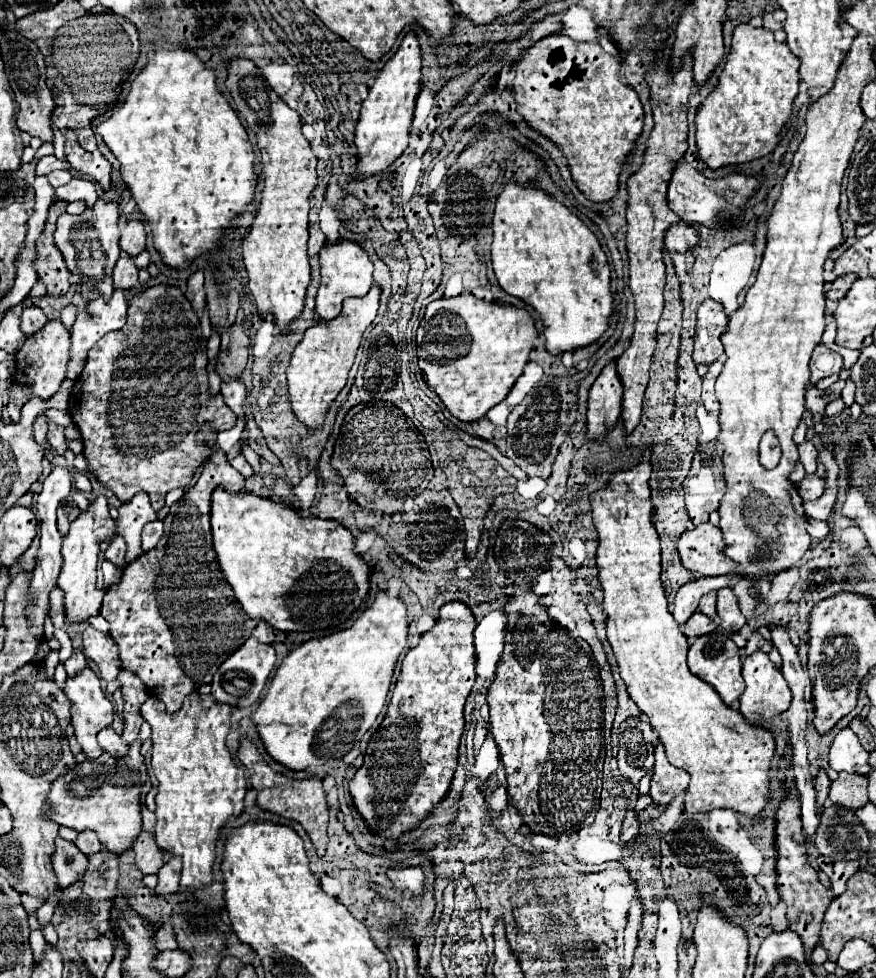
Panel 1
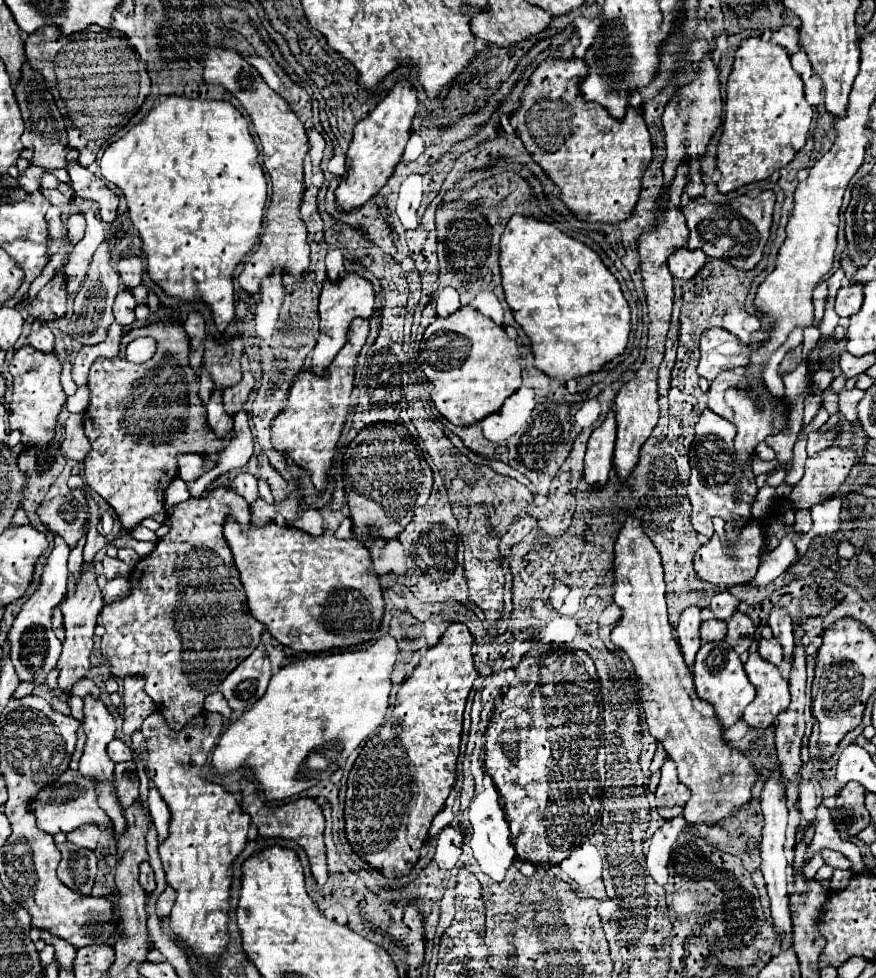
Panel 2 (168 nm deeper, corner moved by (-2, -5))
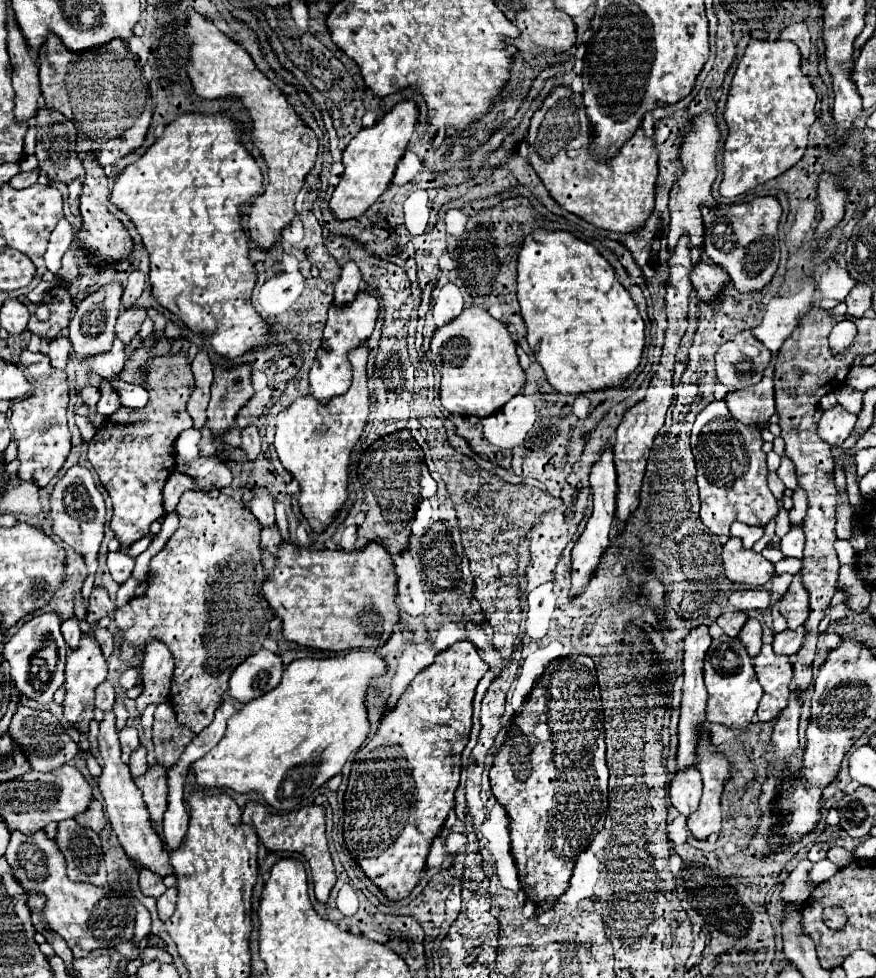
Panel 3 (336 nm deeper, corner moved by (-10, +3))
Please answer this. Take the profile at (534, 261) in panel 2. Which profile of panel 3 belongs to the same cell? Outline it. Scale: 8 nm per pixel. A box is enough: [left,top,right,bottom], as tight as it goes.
[518,230,644,394]

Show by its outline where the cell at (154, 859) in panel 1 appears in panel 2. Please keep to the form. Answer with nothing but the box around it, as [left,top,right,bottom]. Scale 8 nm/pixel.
[140,862,156,892]

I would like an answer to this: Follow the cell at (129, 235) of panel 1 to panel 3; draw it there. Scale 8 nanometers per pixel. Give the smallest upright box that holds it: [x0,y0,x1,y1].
[122,270,146,306]

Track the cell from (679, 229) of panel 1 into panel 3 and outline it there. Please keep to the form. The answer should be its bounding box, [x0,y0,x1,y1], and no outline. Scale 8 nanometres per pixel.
[692,258,730,302]

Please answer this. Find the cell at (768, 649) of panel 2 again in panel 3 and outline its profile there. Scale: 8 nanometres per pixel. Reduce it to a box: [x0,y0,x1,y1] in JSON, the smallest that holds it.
[772,626,806,656]

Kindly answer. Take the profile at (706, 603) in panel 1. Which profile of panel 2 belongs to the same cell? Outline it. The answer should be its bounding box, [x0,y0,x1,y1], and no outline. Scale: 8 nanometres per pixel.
[710,592,740,620]

